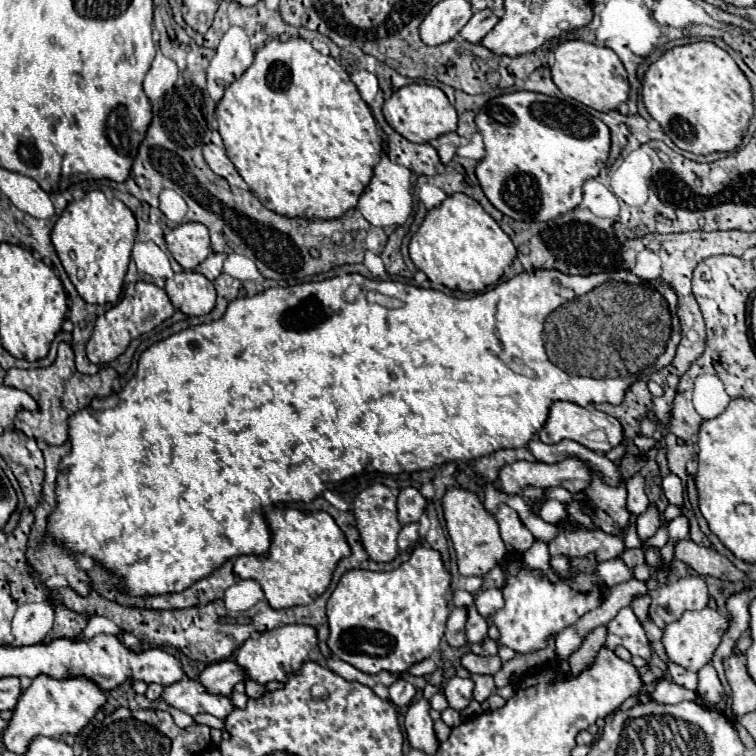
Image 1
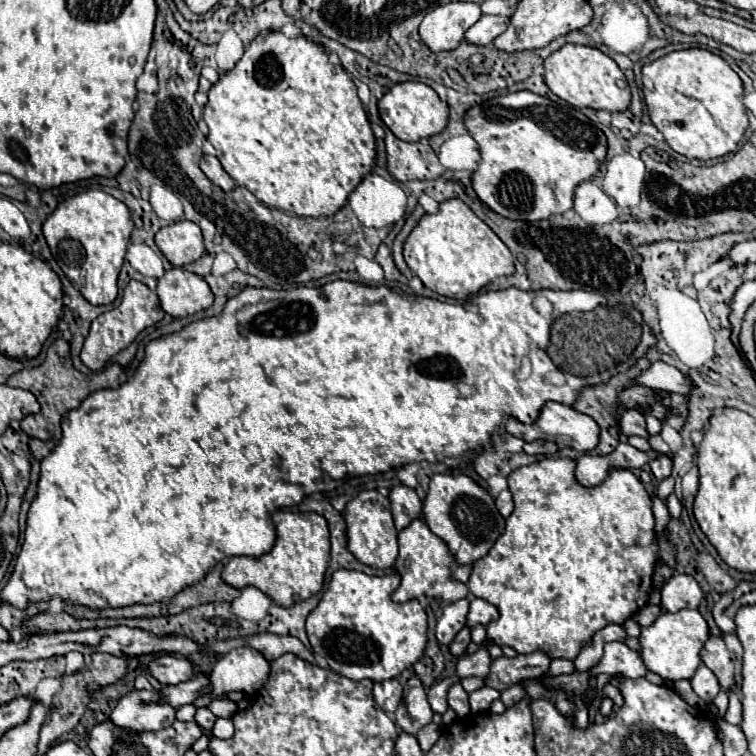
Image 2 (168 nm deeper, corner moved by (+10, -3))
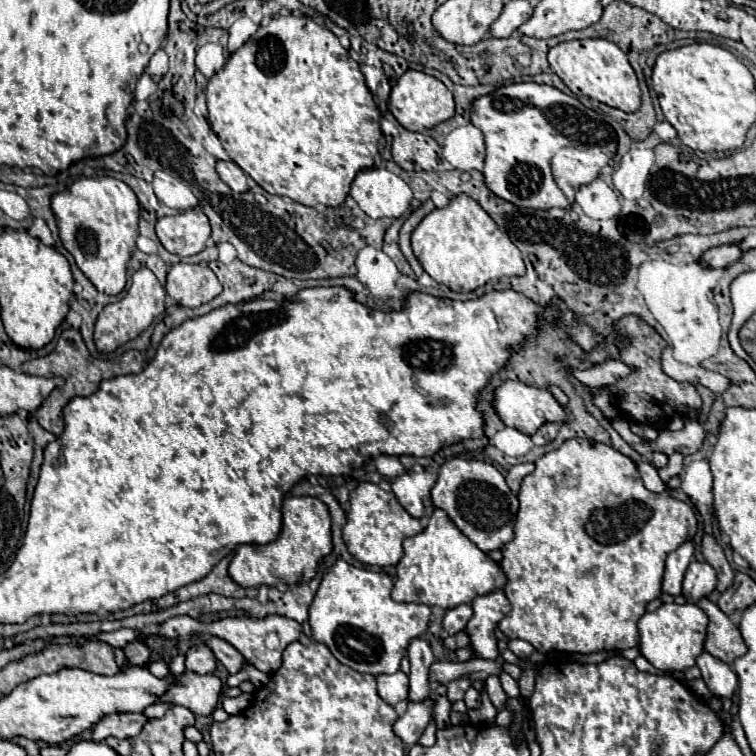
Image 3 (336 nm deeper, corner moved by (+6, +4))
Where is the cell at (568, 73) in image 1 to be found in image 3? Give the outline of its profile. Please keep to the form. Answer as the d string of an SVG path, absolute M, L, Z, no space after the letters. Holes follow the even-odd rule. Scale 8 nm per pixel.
M604 38L560 42L548 52L548 62L574 94L584 94L622 112L636 112L640 108L638 78L626 54L614 42Z

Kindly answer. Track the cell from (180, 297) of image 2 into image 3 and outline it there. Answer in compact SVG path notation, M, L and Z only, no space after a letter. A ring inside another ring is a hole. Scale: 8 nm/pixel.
M174 264L168 270L166 292L180 306L200 306L222 292L216 274L202 264Z

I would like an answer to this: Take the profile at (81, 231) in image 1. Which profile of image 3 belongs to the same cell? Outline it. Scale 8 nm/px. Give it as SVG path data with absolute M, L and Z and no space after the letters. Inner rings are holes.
M114 176L80 178L68 190L52 196L52 212L64 248L74 256L84 276L104 294L120 294L126 286L126 266L138 236L138 210L134 190Z

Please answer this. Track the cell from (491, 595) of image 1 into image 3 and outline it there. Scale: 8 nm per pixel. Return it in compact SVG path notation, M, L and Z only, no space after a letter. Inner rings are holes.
M502 590L492 592L488 596L478 596L472 602L474 616L466 626L466 634L470 636L470 648L474 658L496 660L498 658L498 640L494 630L498 622L510 612L510 602Z

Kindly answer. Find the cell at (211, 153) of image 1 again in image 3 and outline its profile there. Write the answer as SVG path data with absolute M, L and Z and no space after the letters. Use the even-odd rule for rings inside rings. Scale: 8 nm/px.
M218 162L216 164L216 170L218 170L218 176L234 190L234 192L248 192L248 176L246 172L234 164L234 162Z

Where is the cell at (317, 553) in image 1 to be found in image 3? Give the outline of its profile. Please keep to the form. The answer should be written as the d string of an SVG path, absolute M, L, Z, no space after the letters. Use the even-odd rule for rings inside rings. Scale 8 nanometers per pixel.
M286 496L282 502L282 532L280 536L264 546L256 544L242 544L238 552L234 554L230 562L230 576L236 584L242 588L258 588L262 584L266 586L278 586L278 584L298 584L298 582L308 582L316 576L316 570L322 562L324 556L332 552L332 534L330 534L330 514L328 508L322 500L314 496Z

